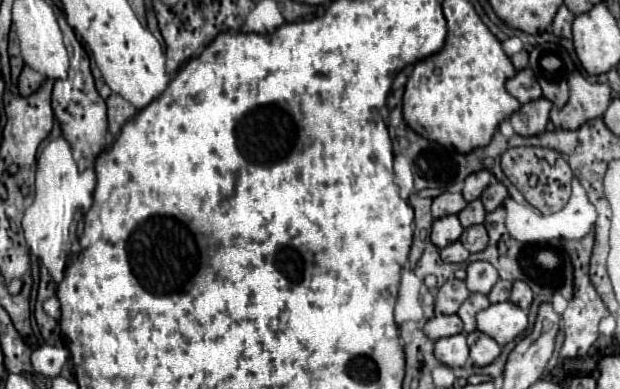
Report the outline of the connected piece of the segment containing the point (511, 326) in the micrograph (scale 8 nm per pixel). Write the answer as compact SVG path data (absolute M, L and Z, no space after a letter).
M512 302L492 304L478 314L478 330L494 338L500 346L512 342L526 328L528 328L528 314Z

